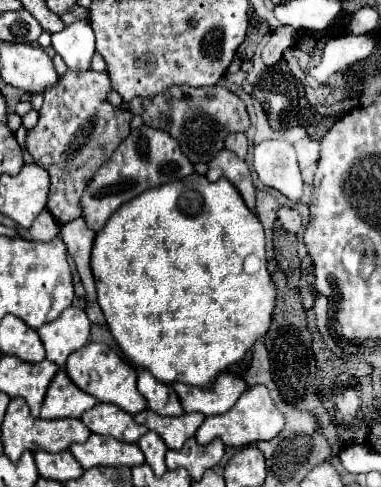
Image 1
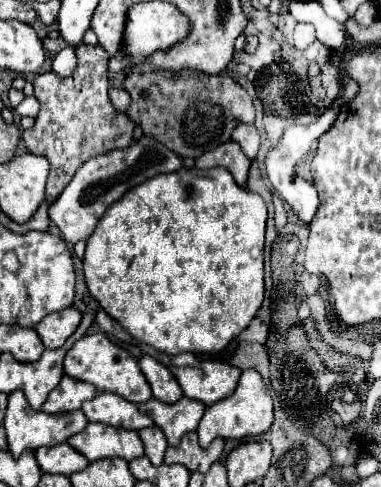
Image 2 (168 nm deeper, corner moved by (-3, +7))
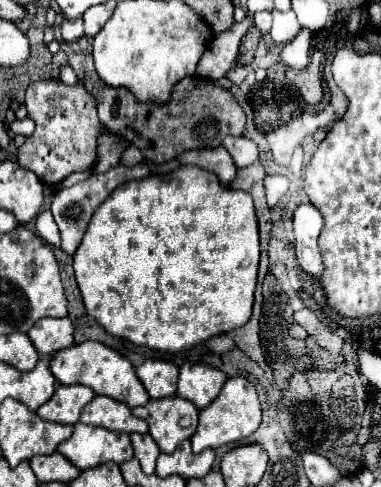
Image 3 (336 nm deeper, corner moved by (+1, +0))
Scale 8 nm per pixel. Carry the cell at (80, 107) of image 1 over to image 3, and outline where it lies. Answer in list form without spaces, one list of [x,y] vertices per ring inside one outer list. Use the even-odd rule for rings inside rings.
[[[39,80],[29,84],[25,106],[35,120],[35,132],[17,152],[17,162],[33,170],[43,184],[59,184],[73,172],[89,172],[97,160],[97,130],[103,128],[97,118],[97,102],[83,84],[67,86],[61,80]]]

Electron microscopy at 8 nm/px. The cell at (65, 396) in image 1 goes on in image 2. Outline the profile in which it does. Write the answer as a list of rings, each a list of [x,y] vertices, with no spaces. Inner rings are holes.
[[[63,375],[59,385],[49,393],[47,401],[43,403],[45,413],[65,413],[65,411],[77,411],[81,409],[81,403],[87,399],[93,399],[97,395],[97,389],[91,383],[71,379],[69,375]]]

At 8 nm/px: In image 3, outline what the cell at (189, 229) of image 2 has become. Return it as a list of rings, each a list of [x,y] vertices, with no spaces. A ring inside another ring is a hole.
[[[179,166],[171,174],[147,176],[147,180],[131,180],[131,184],[121,184],[119,188],[115,188],[115,192],[99,206],[99,210],[95,210],[95,216],[91,218],[87,232],[77,252],[73,254],[75,280],[79,284],[87,314],[93,316],[109,334],[125,338],[137,346],[149,346],[153,350],[163,350],[163,352],[179,352],[195,344],[201,344],[211,336],[247,324],[247,320],[251,318],[257,266],[259,266],[259,230],[257,230],[257,218],[251,196],[243,190],[231,190],[219,184],[213,172],[203,172],[201,168],[195,166]]]

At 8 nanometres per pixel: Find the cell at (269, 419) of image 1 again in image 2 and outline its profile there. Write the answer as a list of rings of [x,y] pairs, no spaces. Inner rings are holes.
[[[253,369],[243,371],[239,385],[235,393],[211,407],[205,409],[205,415],[197,427],[199,433],[199,445],[207,447],[215,437],[223,439],[243,439],[249,435],[261,435],[273,425],[273,401],[271,395],[267,393],[267,387],[261,379],[261,375]]]

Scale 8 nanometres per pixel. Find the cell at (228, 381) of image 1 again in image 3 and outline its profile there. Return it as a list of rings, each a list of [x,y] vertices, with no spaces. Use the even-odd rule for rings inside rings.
[[[187,362],[179,368],[177,396],[191,400],[201,410],[217,398],[225,380],[227,380],[227,376],[209,364],[189,366],[189,362]]]

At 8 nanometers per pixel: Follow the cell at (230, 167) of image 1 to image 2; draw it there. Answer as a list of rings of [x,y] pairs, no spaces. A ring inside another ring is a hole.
[[[227,141],[223,145],[219,145],[217,149],[207,151],[203,157],[199,157],[195,161],[195,165],[197,165],[197,169],[213,169],[215,165],[225,167],[231,171],[237,185],[247,187],[247,175],[249,175],[251,161],[245,157],[245,153],[241,151],[241,147],[235,141]]]

